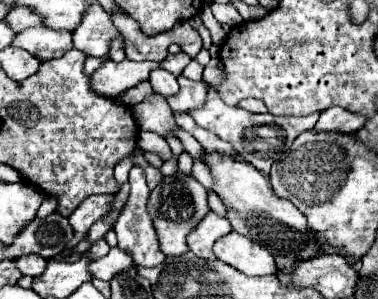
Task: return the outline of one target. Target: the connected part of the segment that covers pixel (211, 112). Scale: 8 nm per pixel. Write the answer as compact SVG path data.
M208 85L208 97L206 97L206 105L202 109L192 109L188 111L192 115L192 119L216 133L220 139L232 143L232 147L236 149L236 153L248 161L250 165L254 165L260 173L268 175L270 173L270 165L278 159L280 153L286 153L290 149L290 145L294 143L294 139L312 129L320 117L320 113L312 113L308 117L274 117L270 113L264 113L264 115L256 115L256 113L248 113L246 109L240 109L240 107L228 107L216 93L214 87Z

